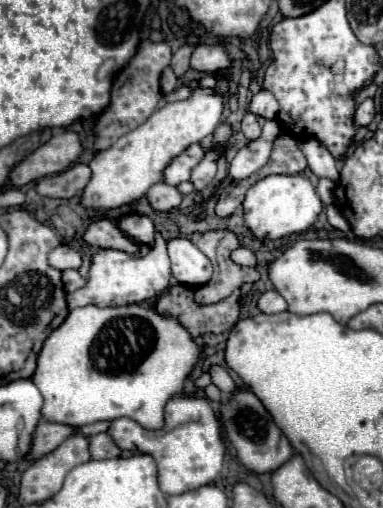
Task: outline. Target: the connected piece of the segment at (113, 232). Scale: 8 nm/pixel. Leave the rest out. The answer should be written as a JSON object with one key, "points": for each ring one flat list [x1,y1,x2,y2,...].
{"points":[[100,218,96,222,90,222,84,230,84,242,92,248,116,248,130,252,134,256,140,254,140,244,130,240,114,222,108,218]]}

